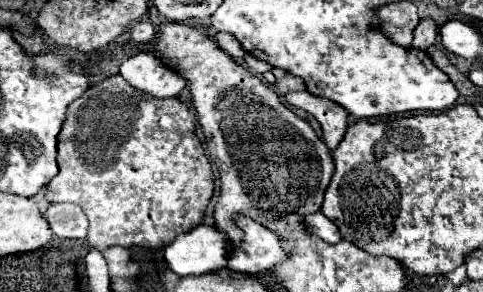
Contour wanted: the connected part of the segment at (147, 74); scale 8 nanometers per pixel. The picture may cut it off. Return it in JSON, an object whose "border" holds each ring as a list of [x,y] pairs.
{"border":[[[136,52],[134,56],[126,58],[120,64],[120,76],[134,88],[156,98],[178,96],[186,86],[186,80],[152,52]]]}

